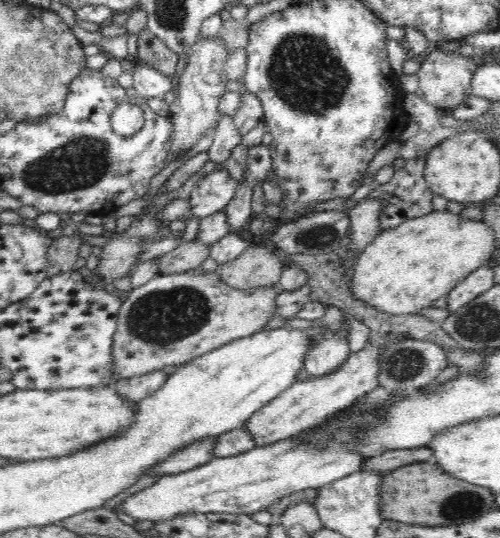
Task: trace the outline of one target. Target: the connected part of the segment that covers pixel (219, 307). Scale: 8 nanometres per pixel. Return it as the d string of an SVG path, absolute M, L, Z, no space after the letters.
M190 272L156 275L142 287L132 289L127 300L120 305L118 327L113 337L113 378L116 382L157 370L172 370L173 366L190 362L194 357L237 339L249 337L265 329L269 319L276 317L276 298L283 292L278 287L255 287L253 291L240 291L227 283L215 281L213 275L194 275Z

